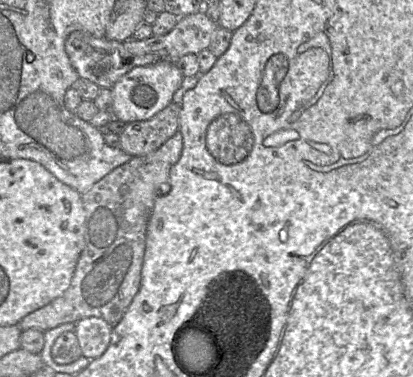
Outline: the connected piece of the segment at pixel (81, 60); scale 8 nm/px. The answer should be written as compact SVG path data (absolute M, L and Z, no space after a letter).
M73 31L66 39L65 50L79 77L96 83L100 88L112 88L120 77L128 73L134 67L150 65L161 59L160 56L154 54L134 55L129 53L125 47L124 50L126 54L120 54L118 50L105 51L94 48L88 43L88 39L92 38L98 39L106 37L95 37L87 31Z

